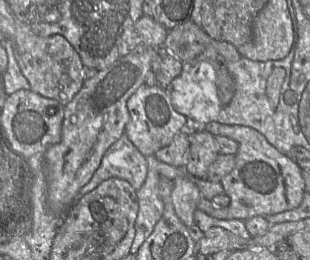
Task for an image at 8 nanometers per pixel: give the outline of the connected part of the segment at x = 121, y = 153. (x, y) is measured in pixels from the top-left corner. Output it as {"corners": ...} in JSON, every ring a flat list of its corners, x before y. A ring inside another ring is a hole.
{"corners":[[123,133,105,152,101,164,91,179,80,189,76,200,109,178,124,179,138,190,143,185,147,172,146,157,134,146,126,133]]}

